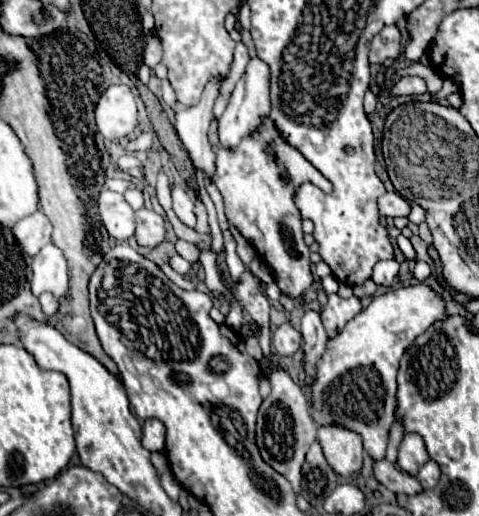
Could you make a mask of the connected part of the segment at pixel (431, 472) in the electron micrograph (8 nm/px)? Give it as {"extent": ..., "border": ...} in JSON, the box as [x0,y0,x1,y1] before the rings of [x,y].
{"extent":[417,461,441,489],"border":[[[427,461],[427,463],[421,467],[419,475],[417,475],[419,483],[423,485],[423,489],[433,489],[433,487],[437,485],[439,477],[441,477],[441,469],[439,469],[439,465],[437,465],[435,461]]]}

